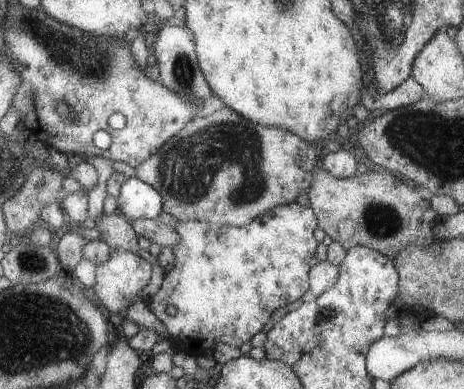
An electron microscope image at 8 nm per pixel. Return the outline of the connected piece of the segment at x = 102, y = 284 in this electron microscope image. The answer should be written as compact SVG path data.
M111 249L108 259L104 263L96 264L92 289L100 303L121 318L128 311L128 307L132 307L132 303L136 303L136 300L140 300L141 295L144 295L144 291L148 291L148 283L152 283L152 271L156 271L156 267L152 267L148 259L140 258L137 253Z

